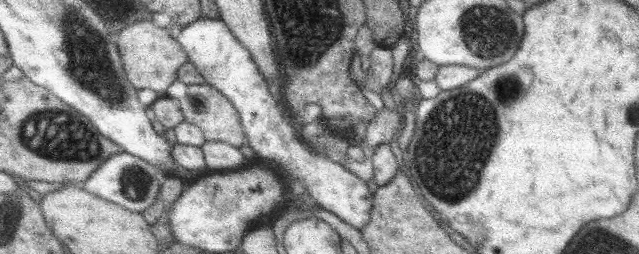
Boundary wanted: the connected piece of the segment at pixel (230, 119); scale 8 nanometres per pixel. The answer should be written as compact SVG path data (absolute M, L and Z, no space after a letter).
M203 82L187 84L185 97L180 99L179 106L184 121L196 125L202 131L205 142L220 141L237 148L245 142L245 135L237 110L228 98L213 86Z

